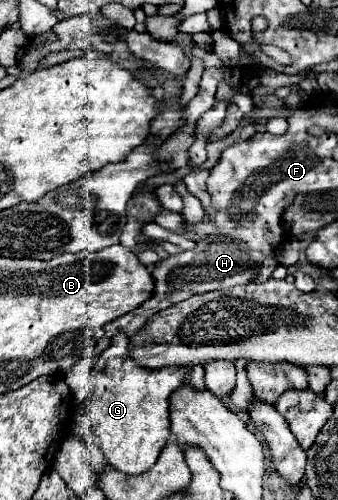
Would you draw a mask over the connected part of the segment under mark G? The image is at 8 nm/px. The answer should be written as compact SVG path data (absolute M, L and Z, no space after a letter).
M124 333L112 337L110 347L102 351L92 367L92 391L84 403L84 419L110 467L128 475L140 475L156 463L170 435L168 397L188 375L184 367L144 369L128 357L128 337Z

